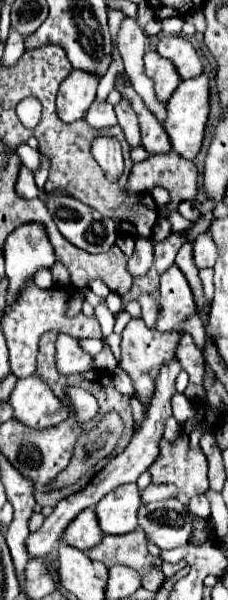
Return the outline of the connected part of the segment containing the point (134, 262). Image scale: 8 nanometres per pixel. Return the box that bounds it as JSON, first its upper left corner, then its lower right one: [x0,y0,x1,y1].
[128,237,154,277]

